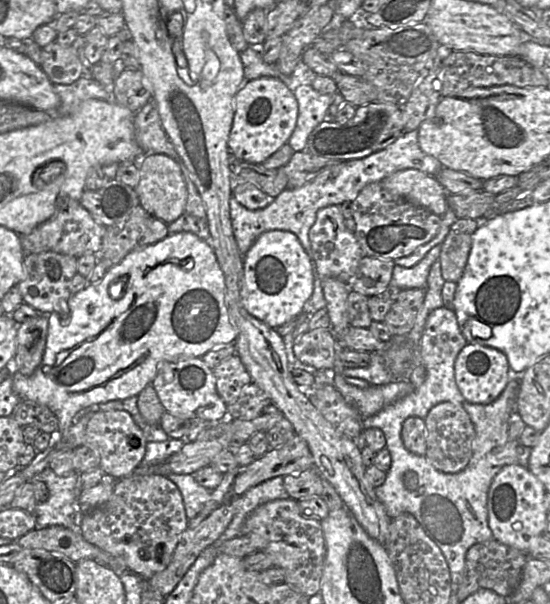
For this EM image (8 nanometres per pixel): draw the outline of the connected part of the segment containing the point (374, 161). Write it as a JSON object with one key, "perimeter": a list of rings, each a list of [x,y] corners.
{"perimeter":[[[418,130],[403,132],[389,146],[365,158],[342,161],[324,169],[300,188],[283,190],[263,209],[246,209],[232,196],[229,202],[230,219],[238,250],[241,256],[244,257],[256,239],[267,231],[283,230],[295,234],[309,256],[312,265],[314,276],[313,293],[303,307],[303,313],[312,315],[318,310],[326,308],[321,278],[315,268],[308,237],[309,230],[315,222],[318,210],[330,205],[340,206],[345,201],[353,202],[365,186],[374,182],[381,182],[384,178],[395,172],[411,168],[423,171],[434,177],[443,168],[442,164],[436,158],[421,150],[418,143]]]}

